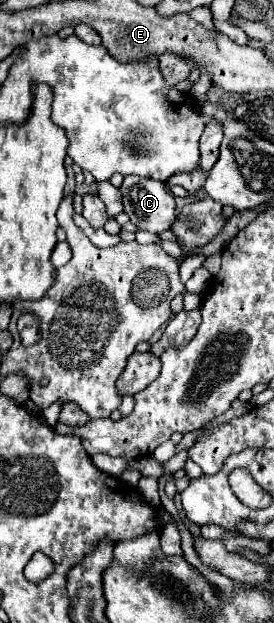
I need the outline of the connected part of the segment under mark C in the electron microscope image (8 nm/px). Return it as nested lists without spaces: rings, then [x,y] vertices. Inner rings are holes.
[[[125,177],[121,185],[123,211],[137,229],[161,233],[169,231],[175,221],[175,197],[165,183],[143,177]]]

